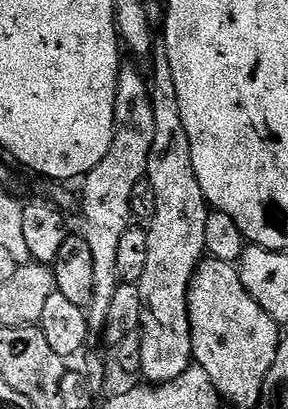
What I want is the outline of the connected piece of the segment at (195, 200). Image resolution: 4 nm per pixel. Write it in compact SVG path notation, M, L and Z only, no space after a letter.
M156 37L152 40L152 52L150 56L152 63L152 75L150 71L150 86L148 92L152 98L152 108L154 109L154 145L150 149L150 161L148 162L148 173L146 178L150 181L150 185L154 185L154 201L156 202L156 212L154 217L147 224L146 230L148 233L148 244L146 245L146 273L142 273L140 282L140 296L142 297L142 317L140 318L140 327L142 328L142 365L140 370L143 378L149 384L155 385L158 383L169 383L178 377L182 377L182 373L186 373L188 367L193 366L192 358L192 330L190 329L190 321L188 320L188 290L190 289L190 281L196 272L196 266L200 264L200 260L205 258L206 252L206 217L210 210L206 197L202 193L202 185L198 185L198 181L194 177L194 165L190 157L190 137L186 137L186 125L182 125L182 109L178 109L178 89L174 89L174 77L170 73L170 57L166 53L166 41L163 37Z

